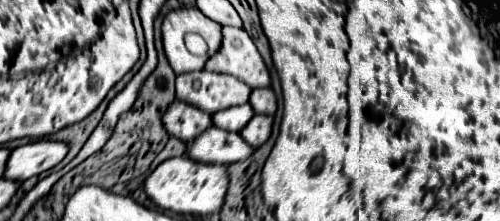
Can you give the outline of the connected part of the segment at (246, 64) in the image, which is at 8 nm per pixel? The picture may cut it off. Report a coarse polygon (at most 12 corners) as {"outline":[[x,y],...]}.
{"outline":[[224,26],[206,70],[250,88],[270,86],[270,72],[242,28]]}

